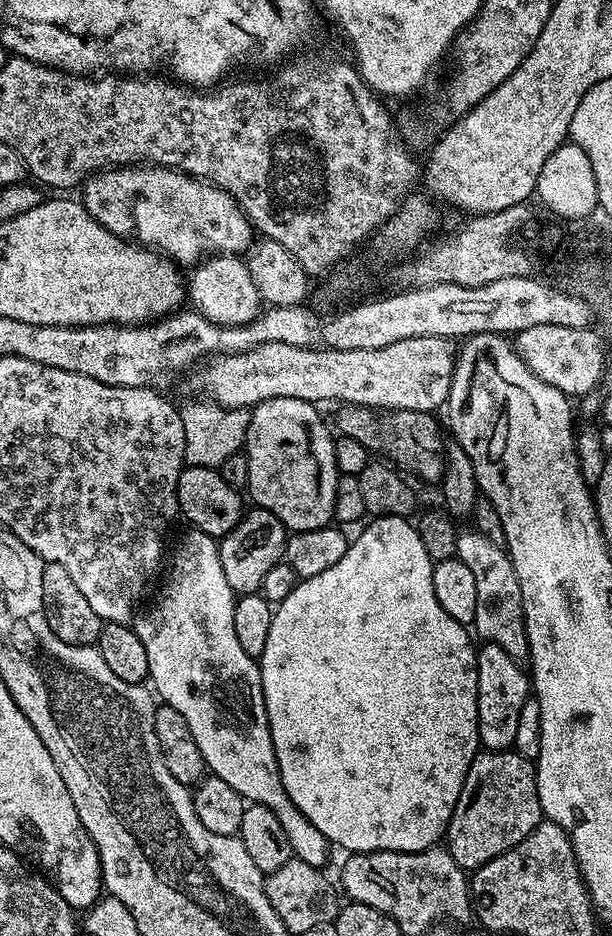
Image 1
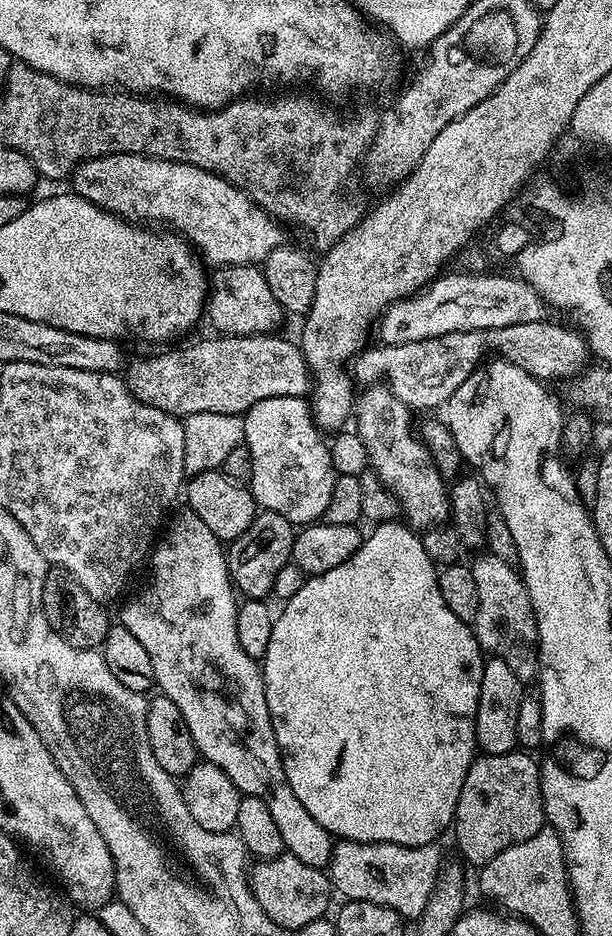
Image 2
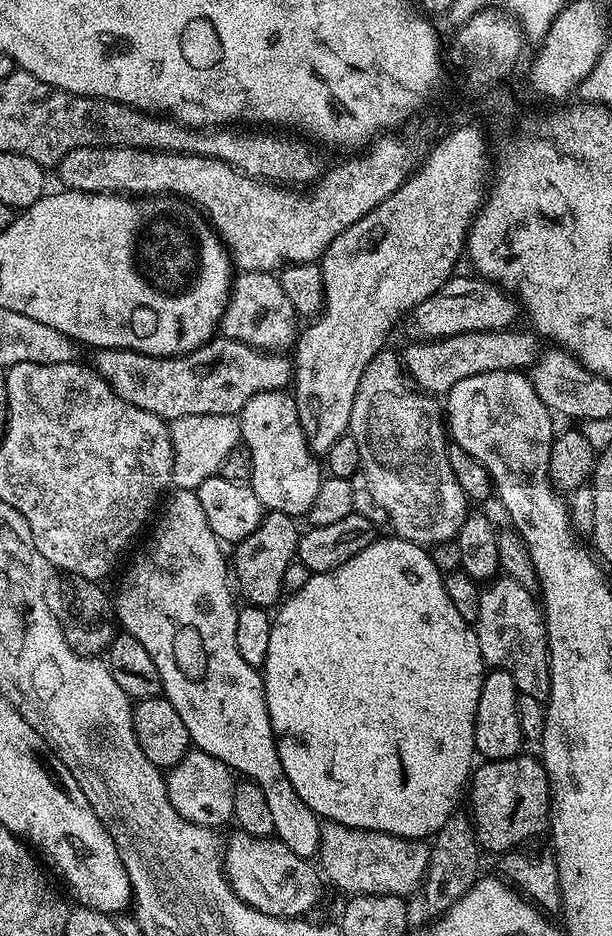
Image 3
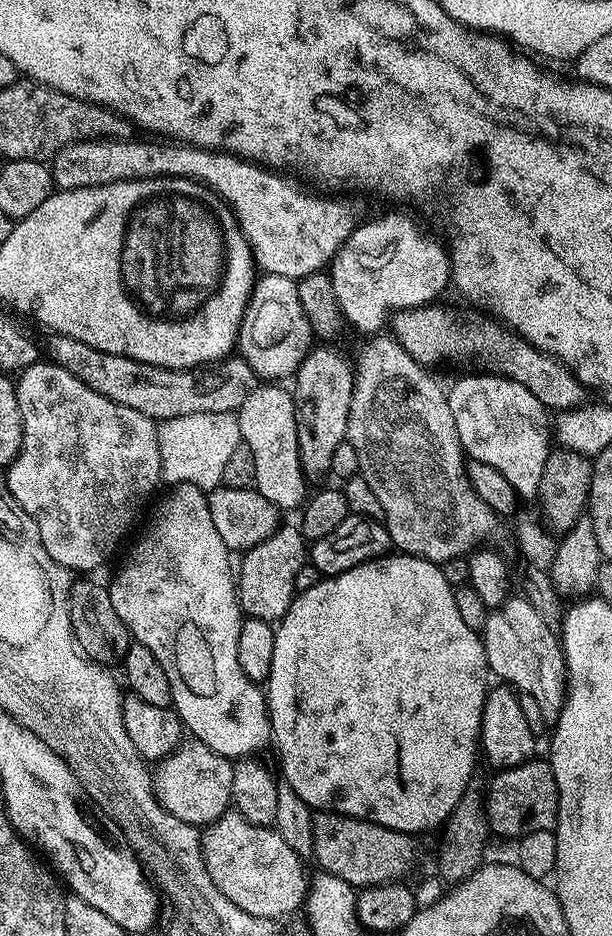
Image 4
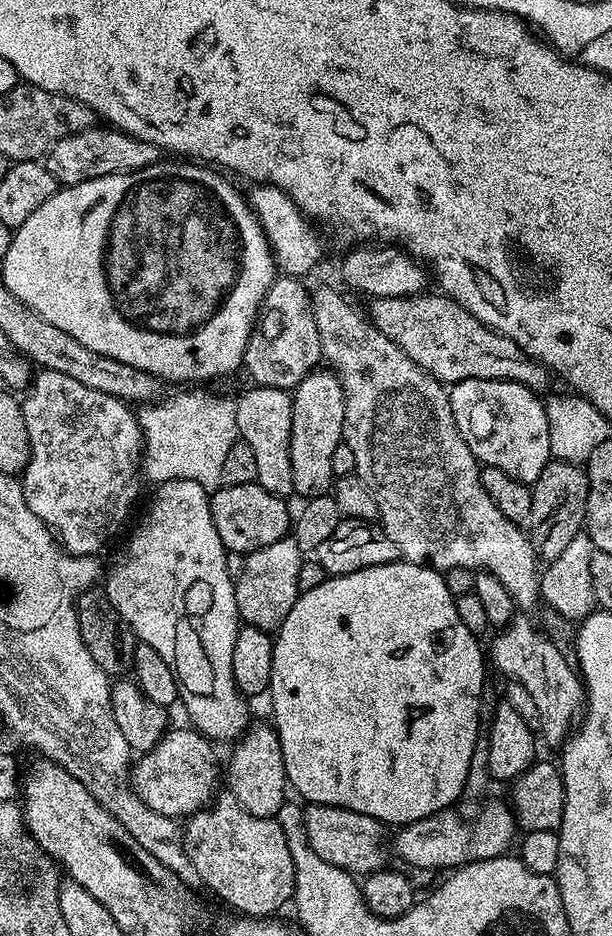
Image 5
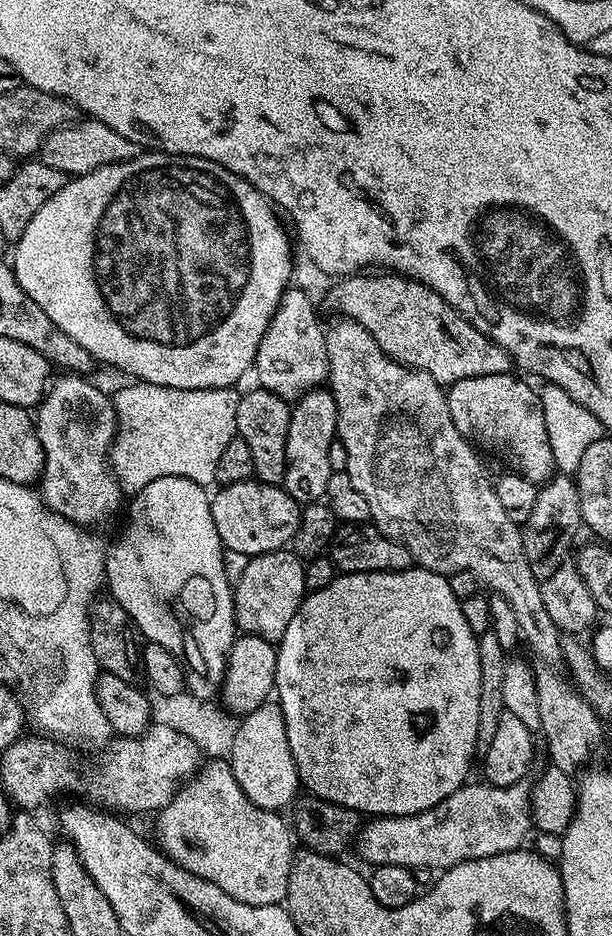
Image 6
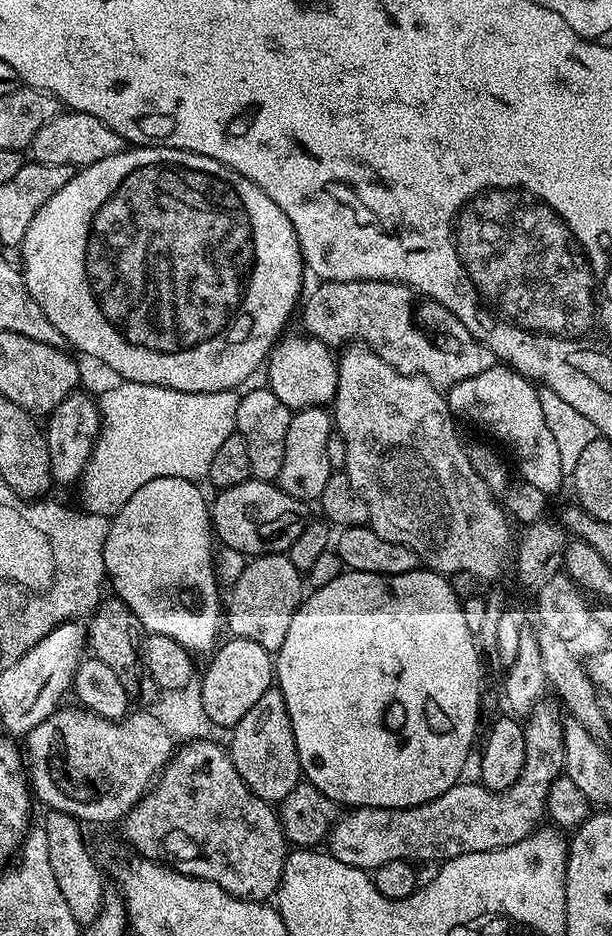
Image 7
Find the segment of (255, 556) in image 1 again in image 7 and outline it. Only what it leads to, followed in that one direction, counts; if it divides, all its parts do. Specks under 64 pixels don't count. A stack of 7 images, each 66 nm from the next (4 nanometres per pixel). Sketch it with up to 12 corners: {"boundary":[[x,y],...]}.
{"boundary":[[287,554],[257,556],[226,596],[226,628],[275,654],[306,580]]}

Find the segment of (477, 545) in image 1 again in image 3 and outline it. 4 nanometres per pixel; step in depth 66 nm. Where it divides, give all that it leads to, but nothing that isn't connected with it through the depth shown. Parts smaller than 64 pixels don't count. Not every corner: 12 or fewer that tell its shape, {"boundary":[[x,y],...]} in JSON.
{"boundary":[[501,575],[474,627],[485,665],[547,701],[548,632],[537,597]]}

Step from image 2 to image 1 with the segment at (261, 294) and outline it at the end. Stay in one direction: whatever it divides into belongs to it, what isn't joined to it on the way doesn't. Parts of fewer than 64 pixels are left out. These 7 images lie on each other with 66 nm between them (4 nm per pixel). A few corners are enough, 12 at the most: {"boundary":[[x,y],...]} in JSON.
{"boundary":[[212,254],[191,269],[195,311],[249,324],[262,301],[247,263]]}

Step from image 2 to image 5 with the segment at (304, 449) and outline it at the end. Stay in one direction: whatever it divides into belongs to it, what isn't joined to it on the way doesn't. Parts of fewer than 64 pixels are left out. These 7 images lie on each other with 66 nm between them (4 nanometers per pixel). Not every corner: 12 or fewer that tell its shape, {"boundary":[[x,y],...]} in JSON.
{"boundary":[[249,387],[236,400],[238,436],[256,483],[293,495],[292,397]]}

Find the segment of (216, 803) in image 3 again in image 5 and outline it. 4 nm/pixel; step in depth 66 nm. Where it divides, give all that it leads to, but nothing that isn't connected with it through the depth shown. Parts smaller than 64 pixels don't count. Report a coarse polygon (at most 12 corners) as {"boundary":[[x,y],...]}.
{"boundary":[[169,727],[130,769],[150,810],[187,818],[213,803],[213,741]]}

